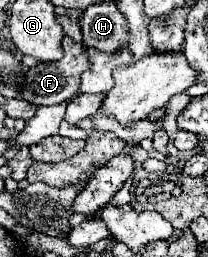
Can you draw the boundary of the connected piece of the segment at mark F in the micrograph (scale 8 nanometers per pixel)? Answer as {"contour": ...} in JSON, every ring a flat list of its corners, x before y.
{"contour":[[69,36,63,38,63,58,55,60,55,62,39,62,37,66,27,70,27,80,21,92,21,98,39,106,53,106,53,104,61,104,65,100,71,100,77,96,79,92,79,76,83,70,87,70,89,60,85,54,85,46,83,44,75,44]]}

